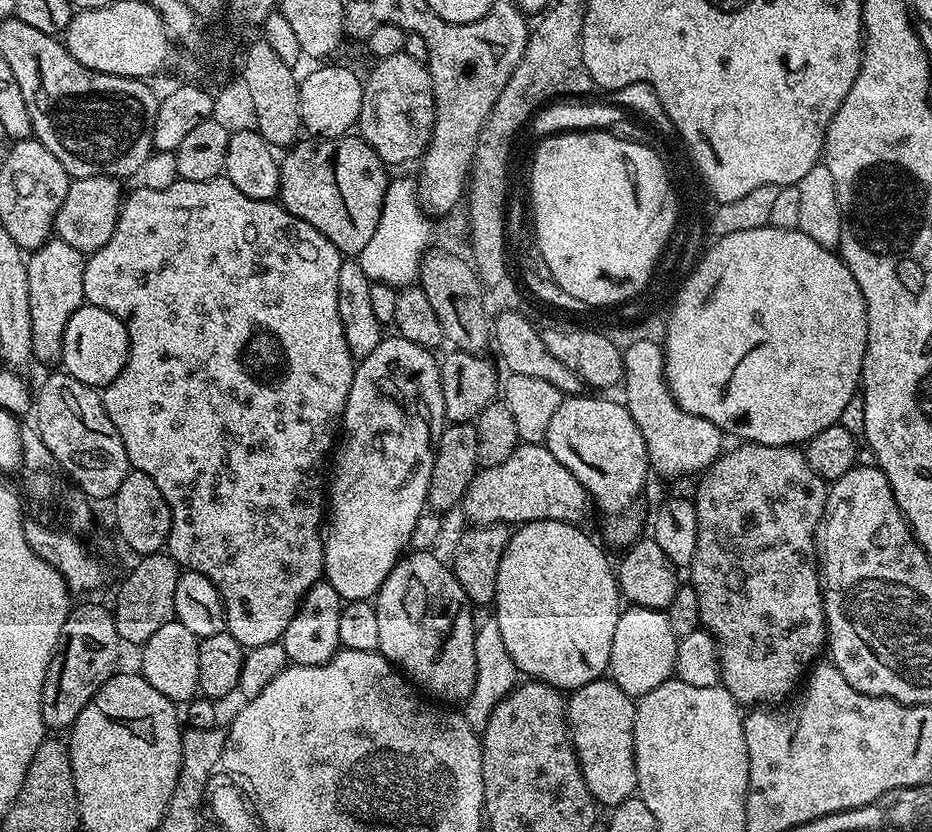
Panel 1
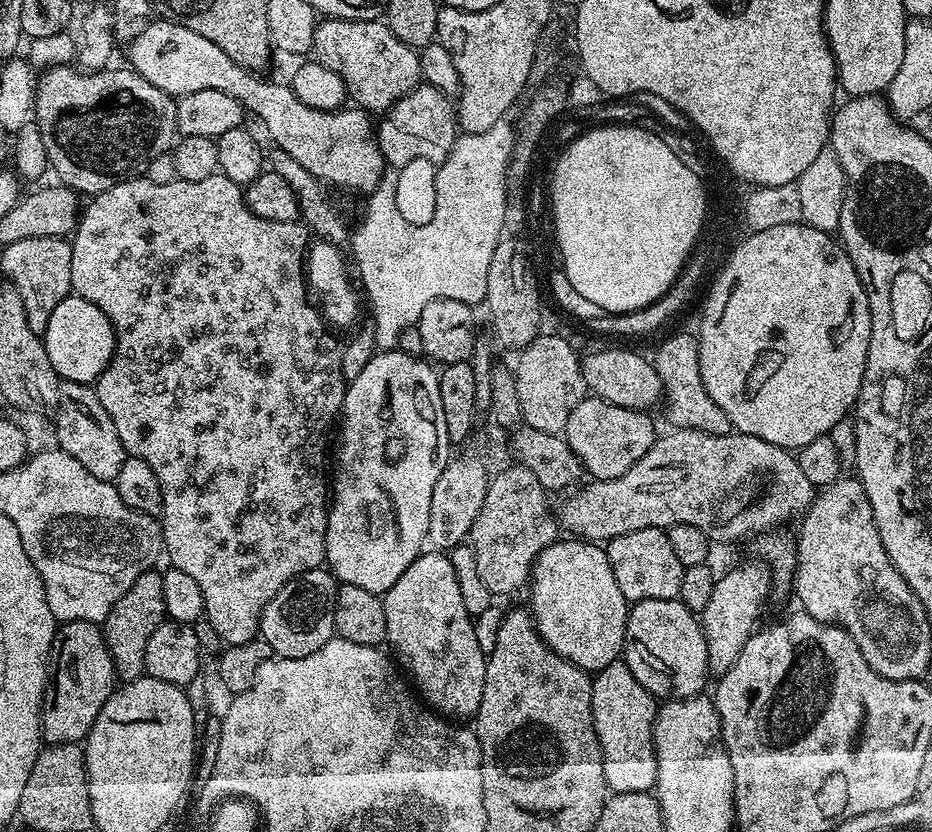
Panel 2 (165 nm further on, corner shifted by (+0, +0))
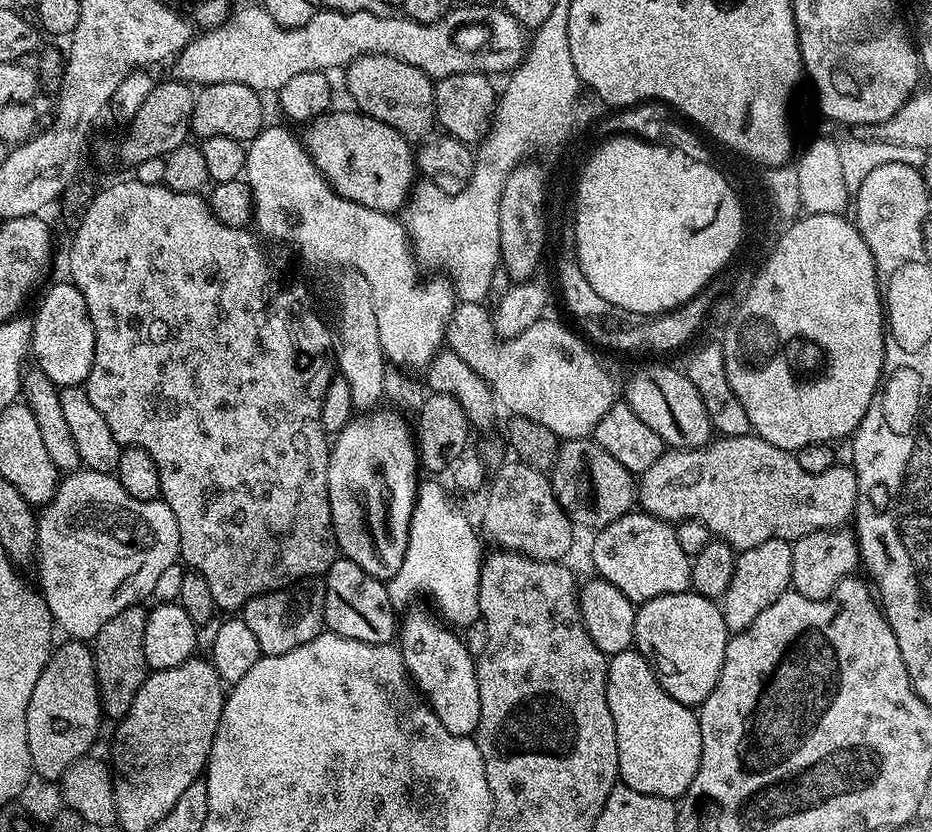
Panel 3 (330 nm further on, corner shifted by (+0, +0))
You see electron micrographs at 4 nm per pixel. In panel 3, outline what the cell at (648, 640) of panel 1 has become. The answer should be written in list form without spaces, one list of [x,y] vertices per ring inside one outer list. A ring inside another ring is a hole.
[[[694,591],[666,594],[639,605],[634,618],[634,647],[654,661],[662,690],[689,706],[704,703],[718,682],[730,633],[719,603]]]

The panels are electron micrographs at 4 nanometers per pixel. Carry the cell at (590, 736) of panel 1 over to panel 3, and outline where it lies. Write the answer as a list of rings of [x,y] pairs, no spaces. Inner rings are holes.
[[[630,647],[611,657],[608,661],[608,681],[606,698],[610,714],[614,718],[614,730],[618,738],[619,779],[634,790],[651,796],[661,796],[670,801],[684,795],[684,791],[694,782],[702,758],[702,730],[700,717],[689,705],[678,702],[662,690],[656,669],[642,653]]]

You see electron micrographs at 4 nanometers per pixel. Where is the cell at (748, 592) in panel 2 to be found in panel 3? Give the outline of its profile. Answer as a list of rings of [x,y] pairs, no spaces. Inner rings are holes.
[[[782,538],[758,542],[758,546],[745,548],[737,555],[734,578],[730,578],[726,594],[718,601],[729,633],[746,630],[746,626],[750,626],[750,622],[754,622],[754,618],[766,610],[766,606],[774,606],[774,602],[778,602],[778,598],[782,598],[782,594],[792,588],[793,562],[792,544]]]

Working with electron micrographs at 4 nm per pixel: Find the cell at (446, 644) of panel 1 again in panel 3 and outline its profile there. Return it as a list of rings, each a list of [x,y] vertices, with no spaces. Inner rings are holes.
[[[415,608],[405,611],[398,624],[398,647],[409,677],[450,734],[473,735],[481,718],[474,653],[439,615],[431,616],[426,609]]]

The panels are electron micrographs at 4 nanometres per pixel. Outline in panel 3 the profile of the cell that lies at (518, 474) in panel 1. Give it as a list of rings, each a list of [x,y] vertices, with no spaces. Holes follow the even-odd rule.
[[[755,434],[720,436],[709,440],[703,448],[666,450],[638,480],[638,504],[643,511],[669,522],[702,522],[715,539],[725,540],[737,550],[758,546],[758,542],[766,542],[770,538],[794,542],[806,534],[845,527],[855,517],[859,493],[856,473],[851,467],[837,466],[822,470],[822,474],[806,474],[806,470],[798,466],[793,453],[770,446],[770,442]]]

